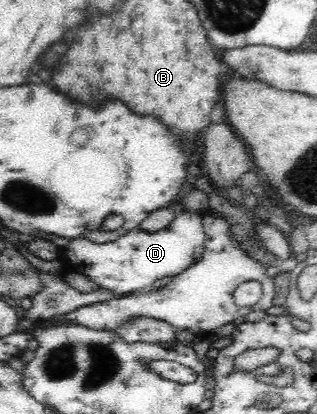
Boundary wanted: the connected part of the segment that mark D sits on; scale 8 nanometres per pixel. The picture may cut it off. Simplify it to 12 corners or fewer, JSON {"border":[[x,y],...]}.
{"border":[[204,214],[114,242],[73,238],[60,260],[117,297],[203,256]]}

